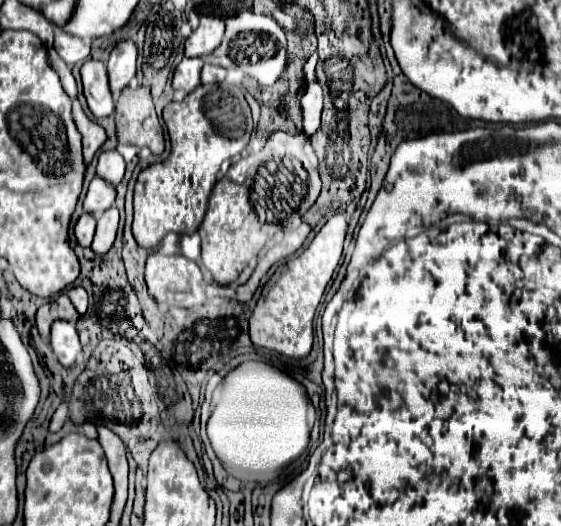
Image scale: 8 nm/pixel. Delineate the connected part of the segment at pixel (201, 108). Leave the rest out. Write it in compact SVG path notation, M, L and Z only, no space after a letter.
M227 82L199 84L181 102L165 106L163 120L171 138L171 154L163 162L145 168L135 184L133 236L143 248L157 248L169 232L197 232L221 164L241 154L253 130L251 108L243 92Z

